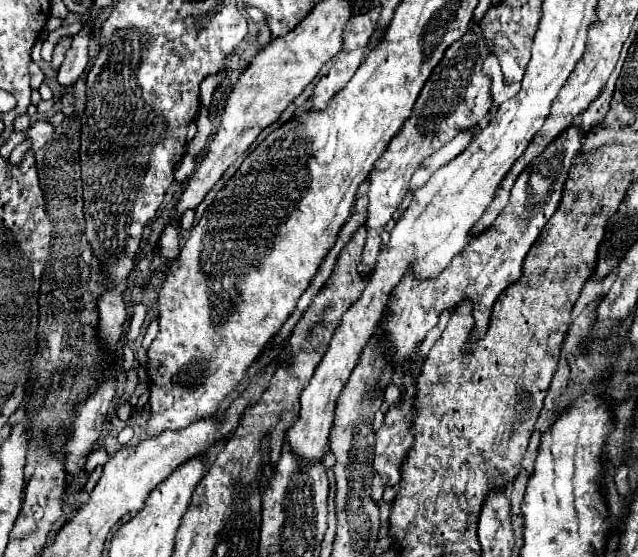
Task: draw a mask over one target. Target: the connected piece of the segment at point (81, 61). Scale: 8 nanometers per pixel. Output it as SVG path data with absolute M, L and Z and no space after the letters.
M89 23L73 37L73 43L65 55L65 61L61 65L61 69L57 71L57 81L59 85L67 87L67 85L73 85L79 75L85 71L87 63L89 63L89 55L87 55L87 47L89 47L89 35L91 35L91 29L89 29Z

